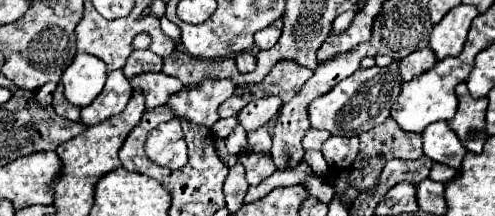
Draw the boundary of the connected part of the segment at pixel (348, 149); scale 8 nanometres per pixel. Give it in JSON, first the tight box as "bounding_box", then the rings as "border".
{"bounding_box":[322,137,358,169],"border":[[[328,137],[322,145],[322,155],[330,167],[346,169],[358,155],[358,137]]]}

